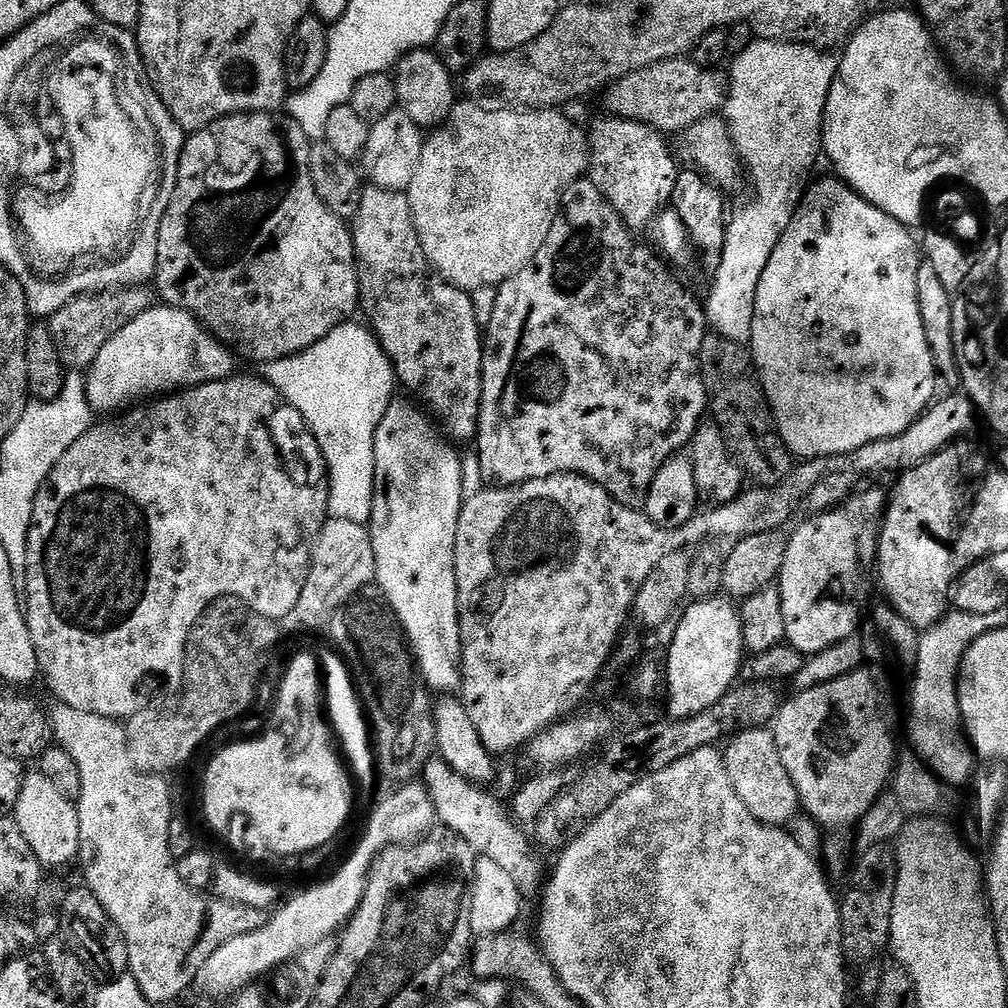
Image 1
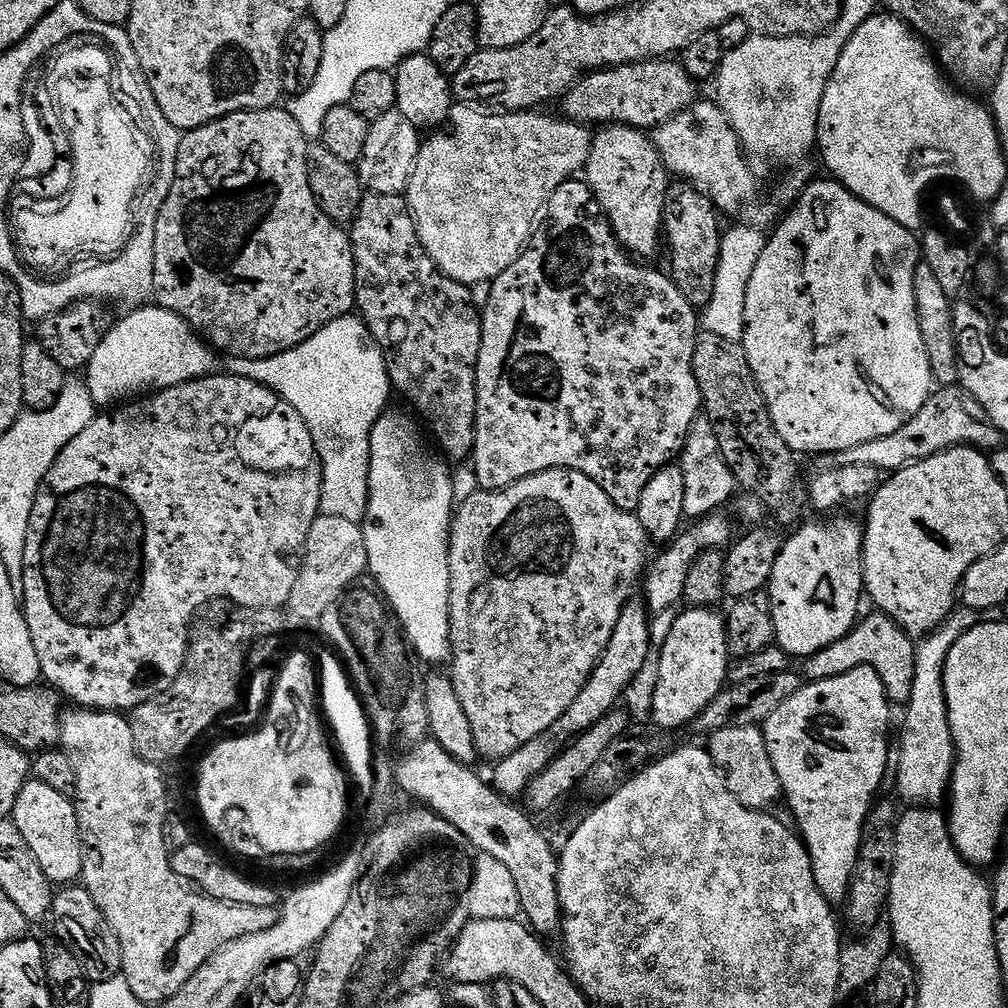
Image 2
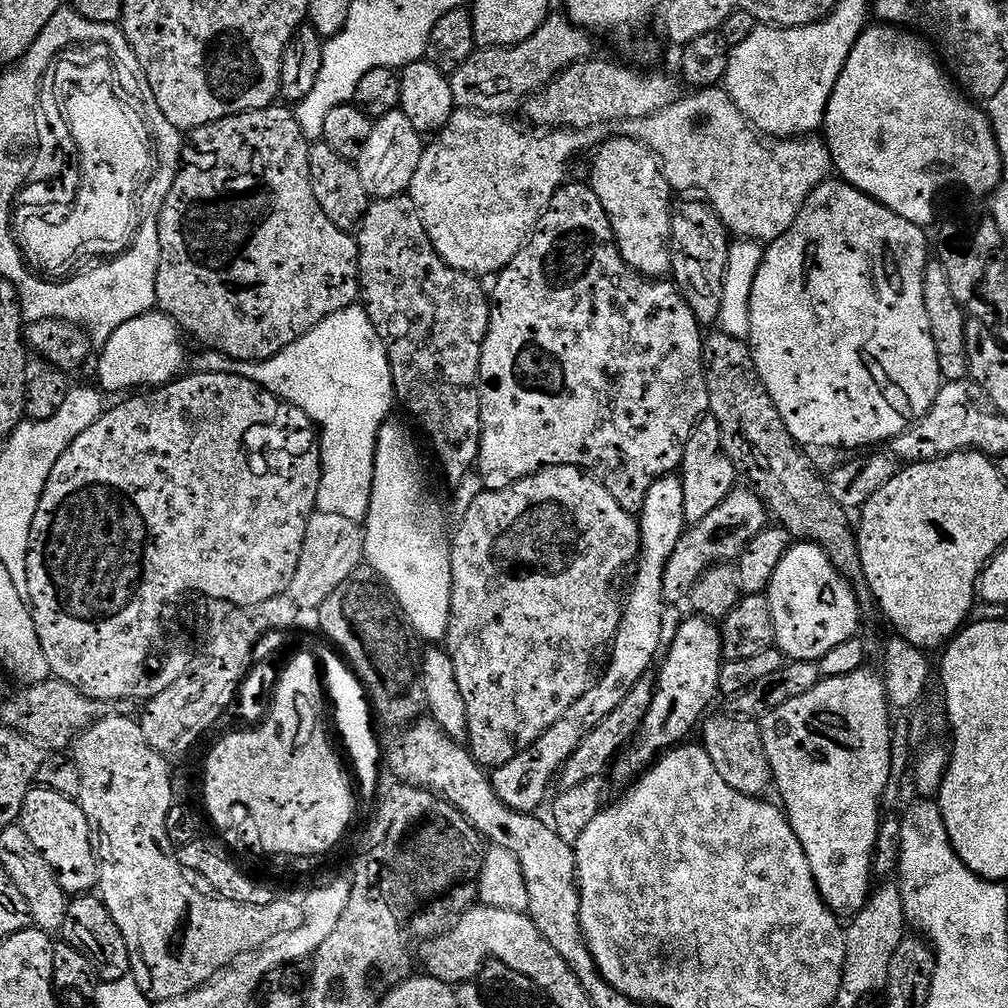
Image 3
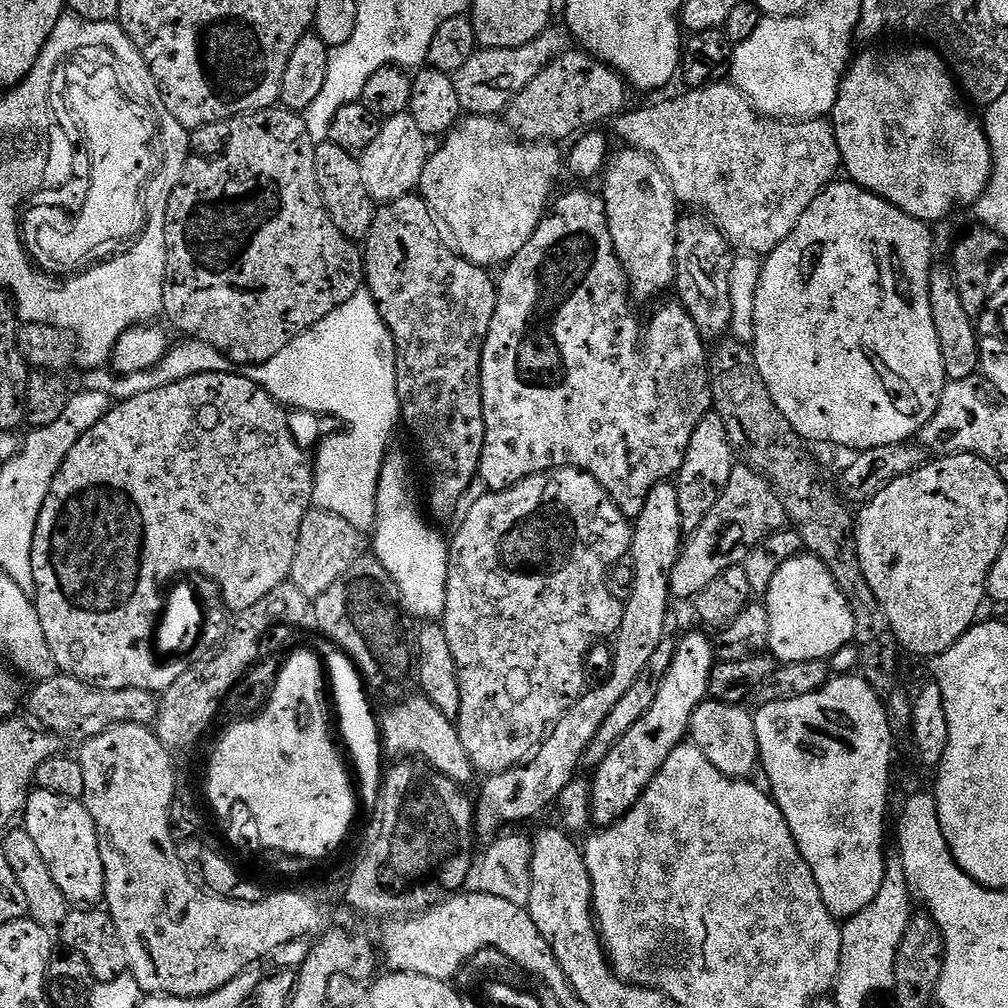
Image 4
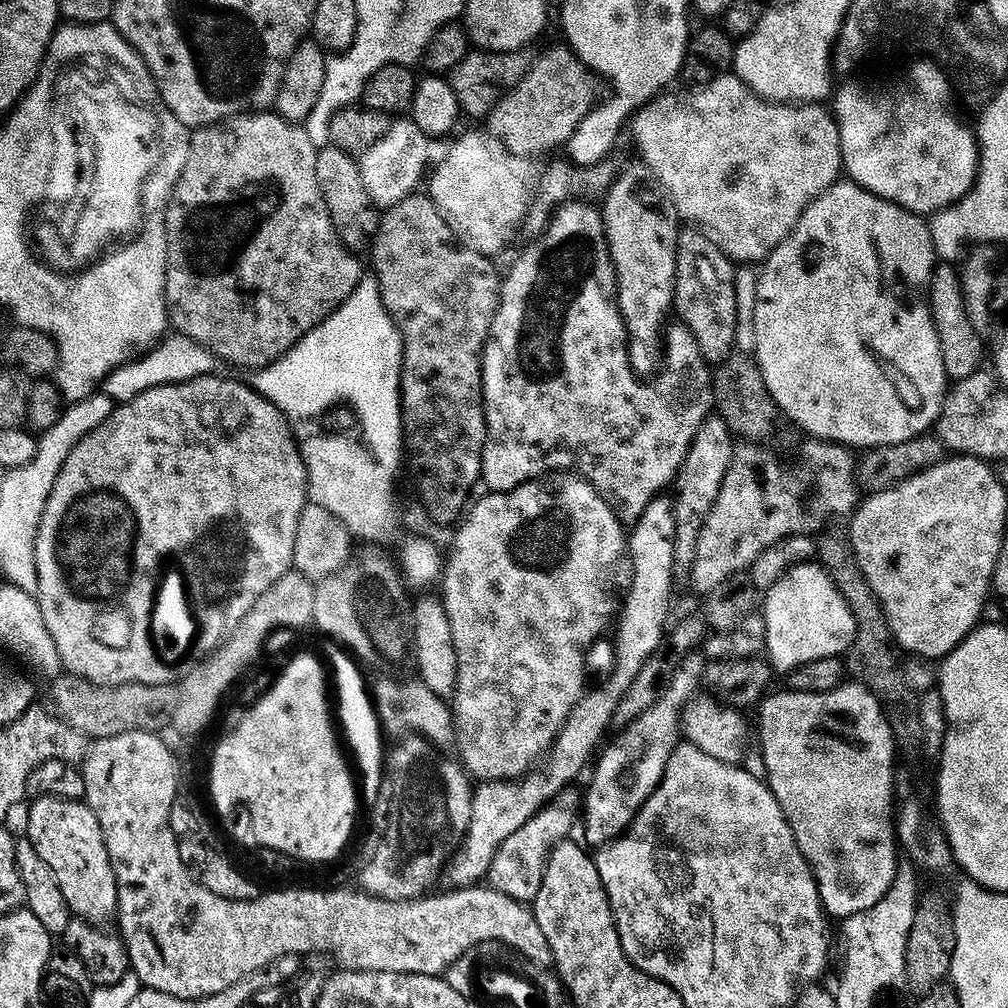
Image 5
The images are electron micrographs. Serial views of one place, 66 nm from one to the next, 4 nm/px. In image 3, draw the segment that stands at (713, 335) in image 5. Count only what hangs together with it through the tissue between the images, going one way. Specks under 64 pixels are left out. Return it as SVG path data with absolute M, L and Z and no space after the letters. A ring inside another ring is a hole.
M684 198L672 209L671 275L702 326L715 325L722 310L724 275L728 265L730 233L711 204L700 198Z

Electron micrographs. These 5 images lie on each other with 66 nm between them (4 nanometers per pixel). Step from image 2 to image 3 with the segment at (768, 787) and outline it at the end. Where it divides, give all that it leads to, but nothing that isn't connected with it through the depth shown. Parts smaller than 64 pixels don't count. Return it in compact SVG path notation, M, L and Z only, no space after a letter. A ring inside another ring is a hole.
M709 715L703 721L702 747L706 750L706 754L710 754L710 762L714 762L714 770L718 770L718 774L722 774L722 779L729 786L734 786L747 796L763 797L764 791L772 784L772 771L770 770L770 762L766 758L766 746L762 746L759 723L752 718L731 715Z

